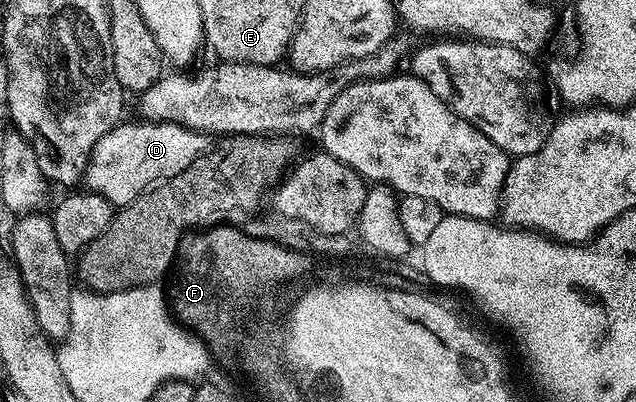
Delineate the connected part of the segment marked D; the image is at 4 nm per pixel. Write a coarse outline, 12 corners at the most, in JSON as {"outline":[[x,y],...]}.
{"outline":[[127,121],[86,161],[85,189],[121,208],[203,153],[203,135]]}

